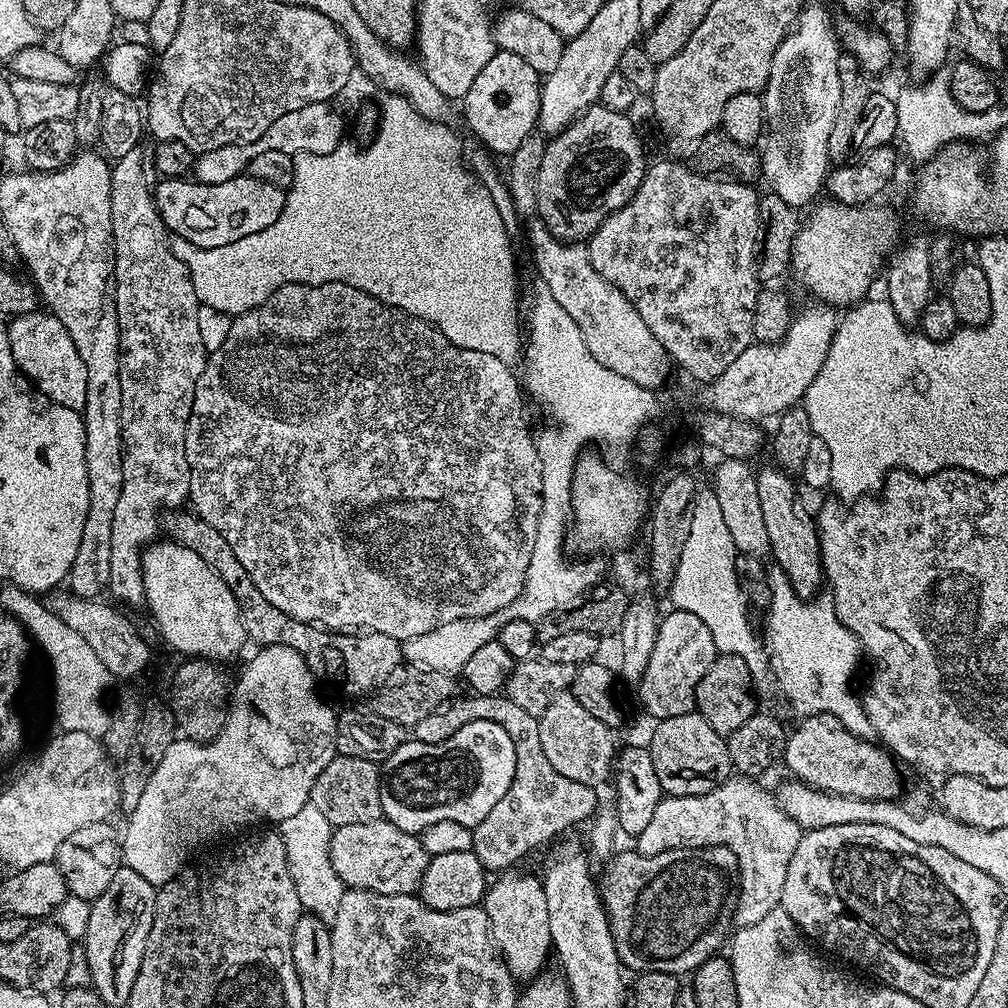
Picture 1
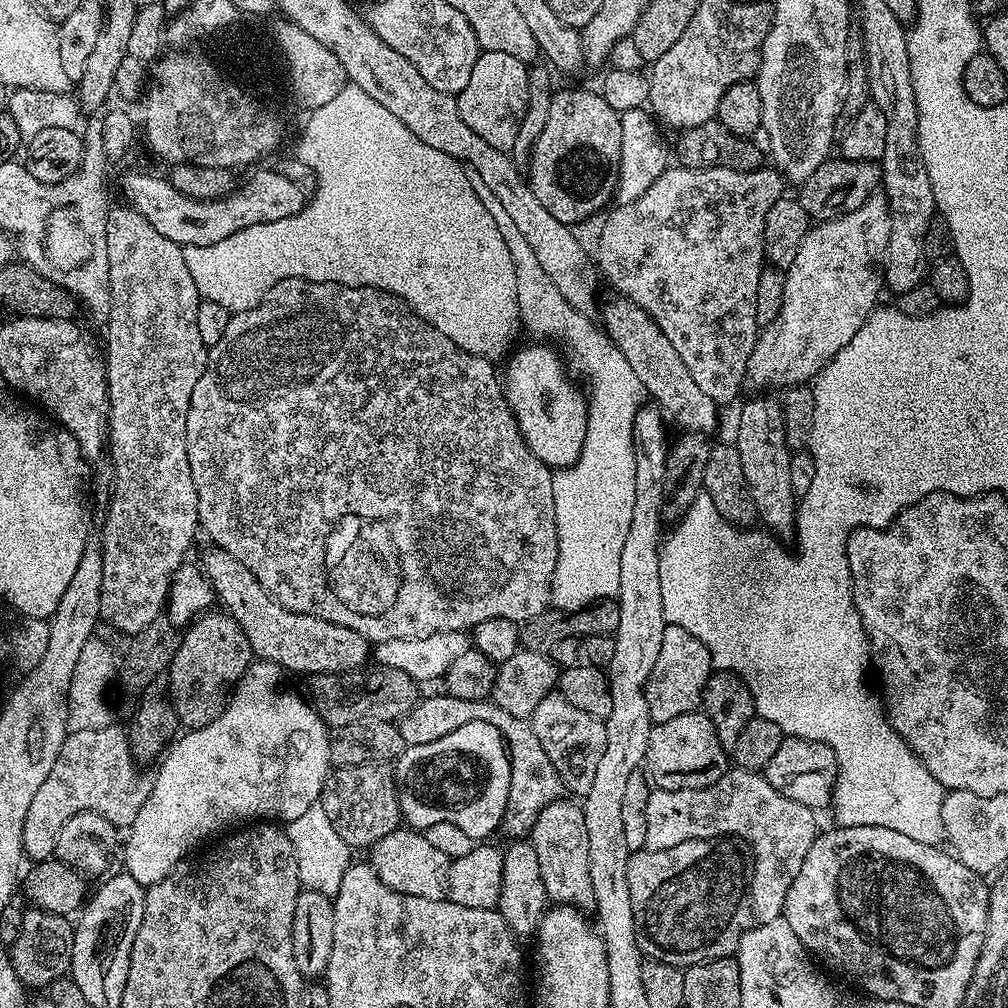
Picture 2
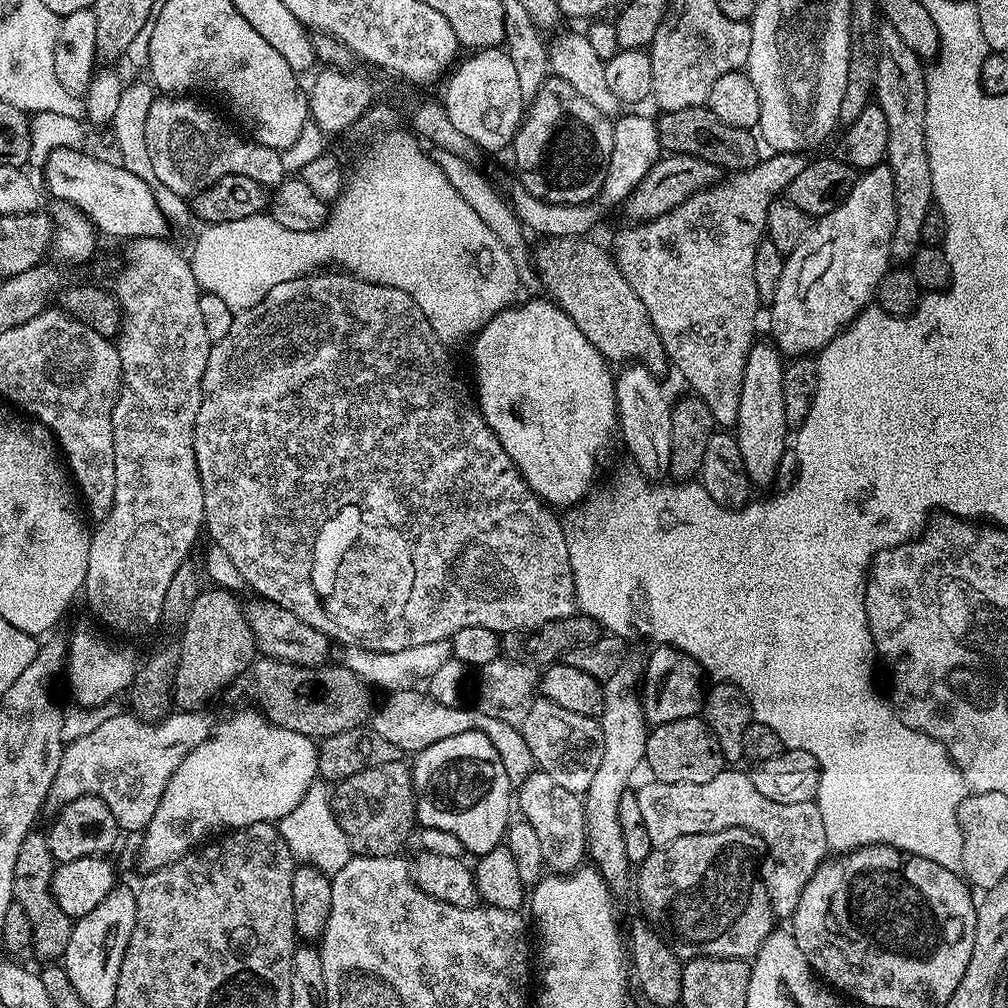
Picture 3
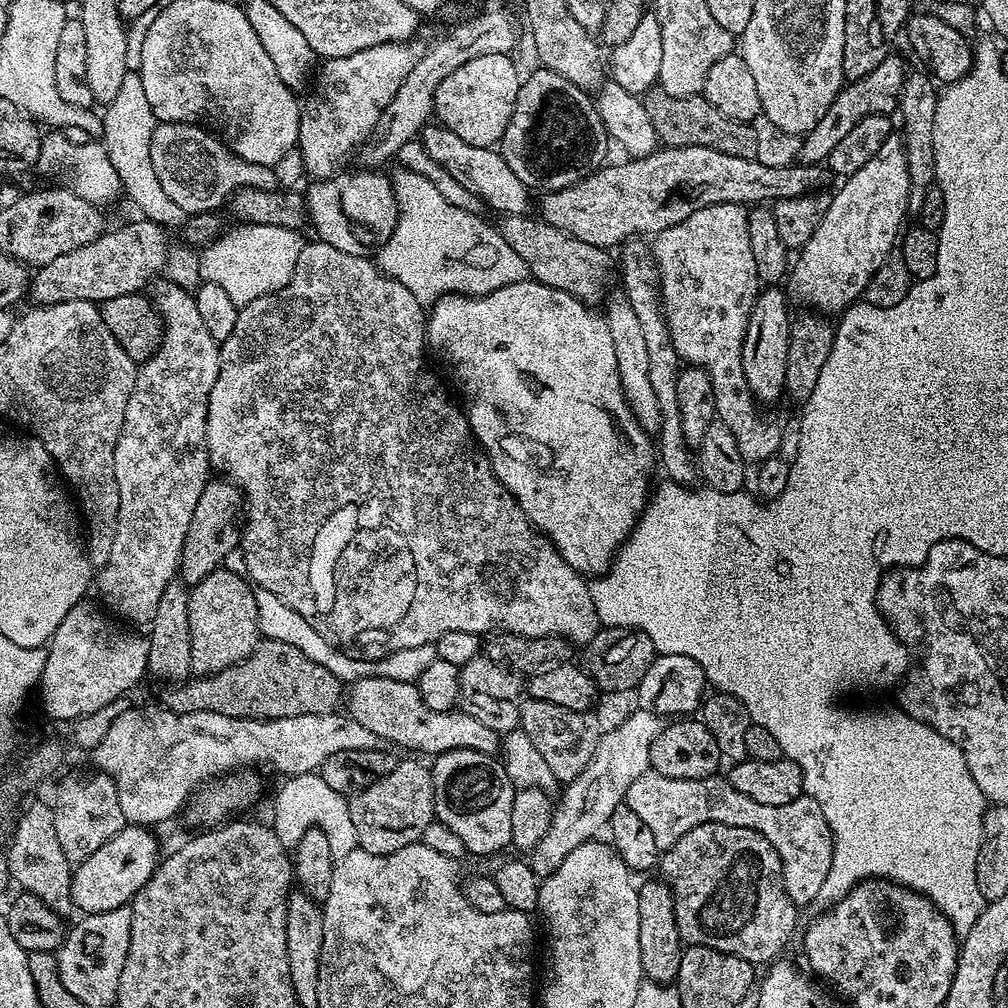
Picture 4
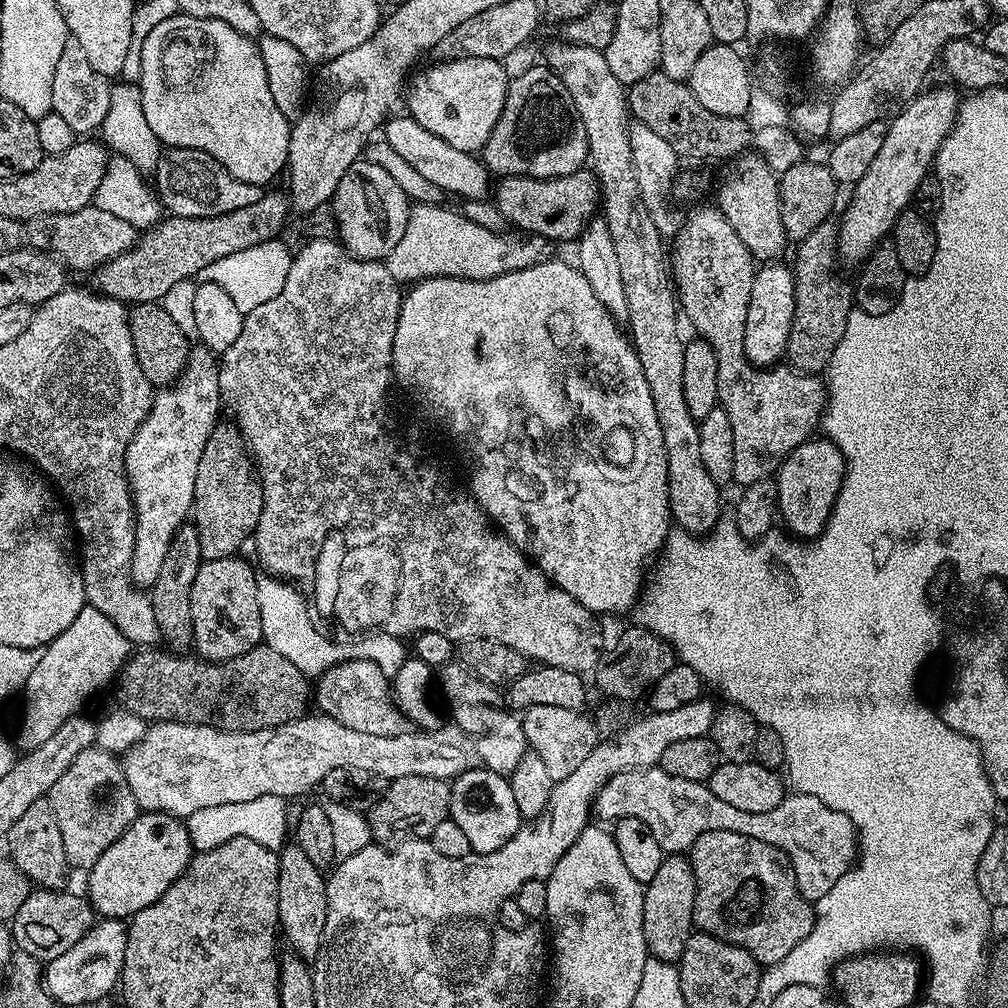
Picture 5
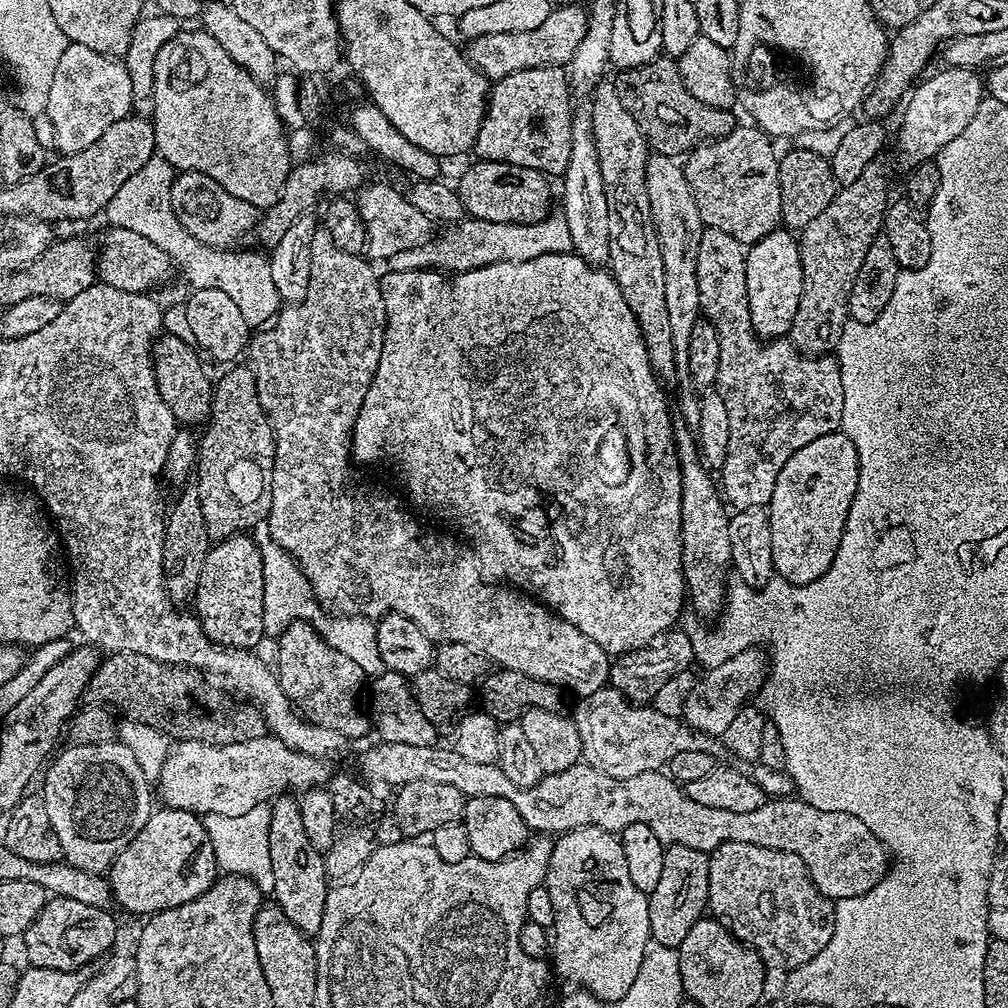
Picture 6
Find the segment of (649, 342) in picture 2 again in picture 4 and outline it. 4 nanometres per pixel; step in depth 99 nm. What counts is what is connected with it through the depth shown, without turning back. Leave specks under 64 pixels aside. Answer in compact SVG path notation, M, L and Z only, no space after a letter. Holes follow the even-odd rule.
M532 214L505 215L500 221L500 236L510 246L510 250L514 250L514 254L518 254L518 258L528 264L531 279L554 290L562 290L589 306L596 306L603 298L604 287L608 284L608 271L614 268L613 257L611 260L608 257L611 255L605 249L590 246L590 242L578 242L578 238L567 236L562 230Z

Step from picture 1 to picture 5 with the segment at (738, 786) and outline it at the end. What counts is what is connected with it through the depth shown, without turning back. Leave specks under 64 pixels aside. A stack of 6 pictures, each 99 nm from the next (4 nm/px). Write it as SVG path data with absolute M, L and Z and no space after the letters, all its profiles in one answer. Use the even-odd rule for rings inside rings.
M659 766L635 768L607 780L596 796L594 812L597 817L600 815L602 819L609 822L622 818L642 818L642 822L650 826L654 838L658 838L658 846L662 846L665 854L687 853L695 840L709 828L725 828L734 830L738 834L746 834L750 838L758 838L787 854L792 863L792 869L796 872L798 890L809 902L821 900L823 896L830 894L831 888L851 870L858 860L858 833L854 822L850 822L846 814L826 806L826 802L818 802L818 798L788 794L785 795L781 804L774 806L774 810L766 810L766 814L750 814L750 810L737 810L735 806L722 802L722 798L717 798L708 789L707 783L674 778L674 774L670 774Z

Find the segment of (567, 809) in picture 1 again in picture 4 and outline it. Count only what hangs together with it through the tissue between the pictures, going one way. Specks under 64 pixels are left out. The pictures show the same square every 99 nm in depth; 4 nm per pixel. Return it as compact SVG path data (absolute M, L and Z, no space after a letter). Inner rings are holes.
M363 676L360 680L351 681L349 688L352 689L349 692L347 689L346 692L347 715L351 716L354 722L358 722L358 726L366 726L366 730L370 730L370 734L377 736L385 745L397 744L400 748L409 748L412 751L409 753L419 754L421 757L428 756L424 758L435 758L444 752L462 750L463 748L489 754L496 754L501 751L501 733L490 730L490 726L486 726L486 722L478 722L478 718L466 714L463 710L450 712L430 710L422 702L420 689L413 682L398 682L392 678L382 678L381 676Z

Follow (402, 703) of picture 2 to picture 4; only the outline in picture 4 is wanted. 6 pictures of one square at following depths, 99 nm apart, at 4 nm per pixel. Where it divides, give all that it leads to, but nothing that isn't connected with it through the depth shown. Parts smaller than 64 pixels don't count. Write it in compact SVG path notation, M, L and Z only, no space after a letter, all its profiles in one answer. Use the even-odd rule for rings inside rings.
M261 639L256 649L242 662L218 674L196 676L165 689L162 704L172 712L209 712L243 720L277 720L298 718L302 714L326 714L337 711L342 704L342 681L330 674L326 666L310 662L310 658L306 658L302 650L290 646L290 642L266 639Z

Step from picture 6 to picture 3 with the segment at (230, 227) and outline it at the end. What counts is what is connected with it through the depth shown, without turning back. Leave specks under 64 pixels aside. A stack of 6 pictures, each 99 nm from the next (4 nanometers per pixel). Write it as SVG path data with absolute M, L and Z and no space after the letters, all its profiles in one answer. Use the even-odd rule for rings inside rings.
M160 94L150 106L146 117L145 140L159 187L169 187L174 196L191 198L214 186L218 178L226 178L226 174L242 174L265 186L279 186L285 180L286 165L277 149L257 144L255 140L245 138L239 131L236 133L234 129L228 128L226 121L219 120L206 105L192 99L196 98L188 94Z

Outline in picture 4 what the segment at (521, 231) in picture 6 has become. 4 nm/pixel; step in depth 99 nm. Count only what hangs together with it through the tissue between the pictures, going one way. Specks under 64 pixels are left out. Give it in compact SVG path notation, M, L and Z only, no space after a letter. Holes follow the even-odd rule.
M419 139L402 146L398 162L412 172L400 172L390 180L396 195L396 225L394 234L378 250L381 272L402 282L421 306L431 306L440 297L453 294L485 296L502 286L529 279L528 264L510 250L493 225L491 228L472 213L485 211L483 201L436 164L424 152Z

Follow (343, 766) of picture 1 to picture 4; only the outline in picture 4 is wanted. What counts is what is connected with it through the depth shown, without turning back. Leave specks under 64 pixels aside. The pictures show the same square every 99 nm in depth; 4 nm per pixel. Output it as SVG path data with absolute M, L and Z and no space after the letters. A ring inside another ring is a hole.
M416 758L408 759L412 760L401 759L390 774L374 781L348 800L359 851L385 856L411 844L419 844L424 839L426 826L436 820L434 782L429 765Z

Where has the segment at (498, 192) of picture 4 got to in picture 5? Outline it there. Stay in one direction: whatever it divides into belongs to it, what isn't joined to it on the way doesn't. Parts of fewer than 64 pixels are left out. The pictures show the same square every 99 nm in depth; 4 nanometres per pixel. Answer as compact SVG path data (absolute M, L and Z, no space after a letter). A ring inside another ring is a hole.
M407 114L391 117L384 126L384 138L392 149L405 158L422 178L429 179L447 195L456 194L464 200L484 200L489 197L492 182L488 169L475 155L457 150L438 135L430 133L424 126ZM490 179L490 180L488 180Z

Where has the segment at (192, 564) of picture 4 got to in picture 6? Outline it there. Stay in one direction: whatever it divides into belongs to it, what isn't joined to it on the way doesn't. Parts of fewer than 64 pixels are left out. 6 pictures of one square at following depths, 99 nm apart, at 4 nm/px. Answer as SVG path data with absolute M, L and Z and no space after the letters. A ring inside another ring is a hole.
M243 367L230 369L221 380L217 379L215 381L212 390L212 410L206 421L206 427L203 429L203 431L205 430L204 437L198 440L196 450L194 476L197 476L197 478L195 477L194 483L198 490L198 498L202 498L202 518L206 518L206 530L213 541L225 540L228 536L239 536L252 530L248 528L256 528L259 524L261 527L268 519L268 511L272 501L272 475L274 474L274 462L276 461L276 436L272 432L272 421L269 420L268 413L265 412L260 401L260 387L256 384L256 375L252 373L251 367Z

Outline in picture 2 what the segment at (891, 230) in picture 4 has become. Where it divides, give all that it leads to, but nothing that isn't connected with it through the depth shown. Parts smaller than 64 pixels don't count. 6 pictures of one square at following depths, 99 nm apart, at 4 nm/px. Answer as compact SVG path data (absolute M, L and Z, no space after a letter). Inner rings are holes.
M873 194L858 210L850 210L833 220L817 223L804 235L794 262L784 272L784 289L782 290L782 308L778 316L763 325L757 335L756 345L748 359L746 380L756 390L787 390L804 386L819 376L821 370L829 364L858 334L860 327L868 321L868 315L876 311L882 289L882 265L886 254L886 242L890 242L890 214L888 200L882 194Z

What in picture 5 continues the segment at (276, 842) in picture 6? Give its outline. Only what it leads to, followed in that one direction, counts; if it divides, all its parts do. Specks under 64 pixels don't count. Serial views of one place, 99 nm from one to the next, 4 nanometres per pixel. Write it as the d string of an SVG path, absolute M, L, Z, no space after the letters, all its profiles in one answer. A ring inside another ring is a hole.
M289 842L284 849L279 849L280 869L278 870L278 918L279 931L288 939L293 953L302 960L315 961L322 946L326 930L326 910L328 882L325 873L303 852L302 846Z

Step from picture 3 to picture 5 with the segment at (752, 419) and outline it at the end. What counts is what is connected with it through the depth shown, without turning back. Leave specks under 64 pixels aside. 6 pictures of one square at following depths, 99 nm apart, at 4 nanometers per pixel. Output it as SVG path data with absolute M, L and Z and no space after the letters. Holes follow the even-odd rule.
M768 262L763 266L755 269L756 277L754 278L754 286L750 286L750 302L746 306L746 338L744 345L746 346L746 358L754 365L755 368L770 368L779 365L785 359L788 351L788 339L790 338L790 322L794 322L794 272L791 267L783 268L783 263Z

